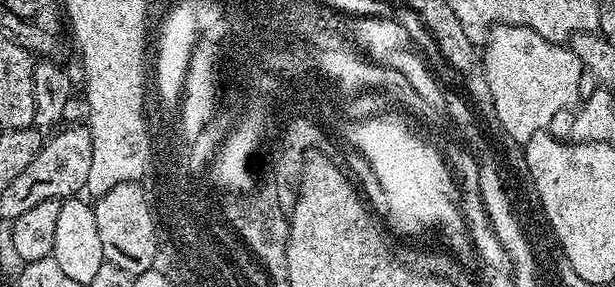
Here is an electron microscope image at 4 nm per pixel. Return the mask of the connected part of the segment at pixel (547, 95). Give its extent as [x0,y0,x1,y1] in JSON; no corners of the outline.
[482,24,586,145]

